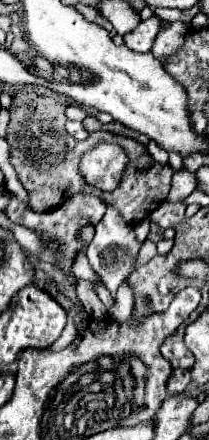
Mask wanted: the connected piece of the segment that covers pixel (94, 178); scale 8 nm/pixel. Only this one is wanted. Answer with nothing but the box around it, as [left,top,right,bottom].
[80,144,128,190]

